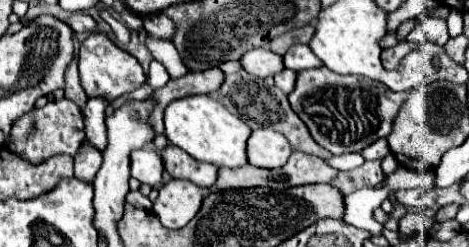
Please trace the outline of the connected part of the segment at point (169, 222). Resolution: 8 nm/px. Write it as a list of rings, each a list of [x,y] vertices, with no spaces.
[[[171,179],[158,192],[153,213],[167,229],[185,227],[203,203],[203,189],[187,179]]]

